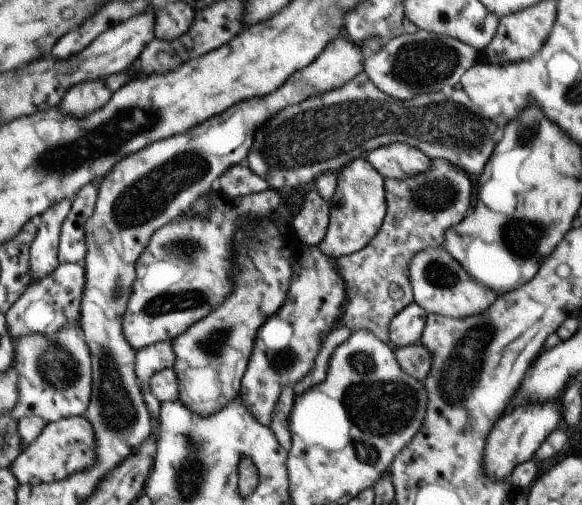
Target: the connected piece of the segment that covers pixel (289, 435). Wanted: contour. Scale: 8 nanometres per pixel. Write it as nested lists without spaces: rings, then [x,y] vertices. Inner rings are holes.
[[[287,385],[283,389],[283,393],[280,396],[279,402],[277,403],[271,428],[277,435],[280,443],[287,449],[292,449],[293,431],[290,427],[292,422],[292,412],[296,401],[295,386]]]

